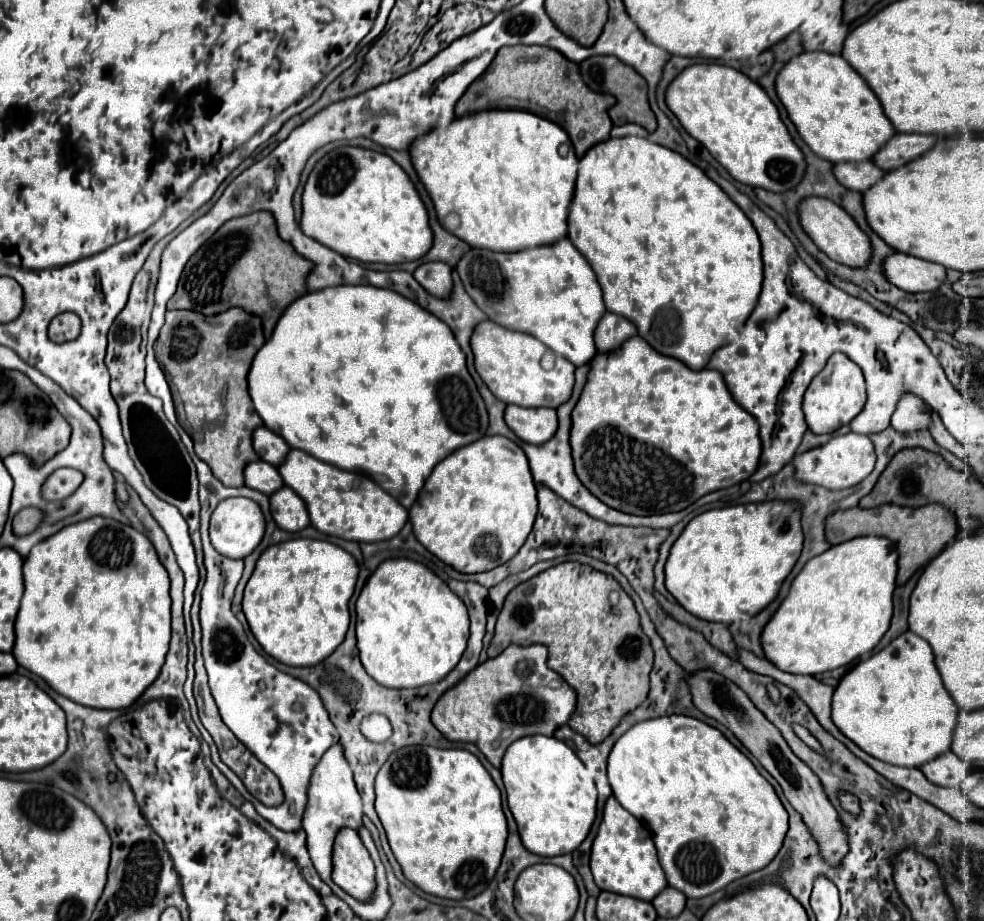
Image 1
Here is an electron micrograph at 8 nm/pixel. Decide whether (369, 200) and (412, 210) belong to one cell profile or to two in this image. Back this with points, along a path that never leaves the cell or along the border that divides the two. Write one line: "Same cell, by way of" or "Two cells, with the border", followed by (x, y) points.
Same cell, by way of (390, 206)

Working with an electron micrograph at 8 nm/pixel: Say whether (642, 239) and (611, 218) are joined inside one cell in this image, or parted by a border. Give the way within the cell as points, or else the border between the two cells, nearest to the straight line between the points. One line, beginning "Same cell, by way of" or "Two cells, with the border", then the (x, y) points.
Same cell, by way of (631, 232)

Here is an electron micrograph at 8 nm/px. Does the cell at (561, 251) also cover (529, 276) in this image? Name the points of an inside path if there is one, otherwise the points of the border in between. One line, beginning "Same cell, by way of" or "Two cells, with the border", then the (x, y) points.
Same cell, by way of (566, 261), (551, 272)

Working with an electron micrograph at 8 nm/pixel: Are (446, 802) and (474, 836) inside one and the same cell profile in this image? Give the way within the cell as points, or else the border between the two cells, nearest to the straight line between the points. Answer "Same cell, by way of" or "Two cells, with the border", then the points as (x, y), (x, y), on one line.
Same cell, by way of (459, 807)

